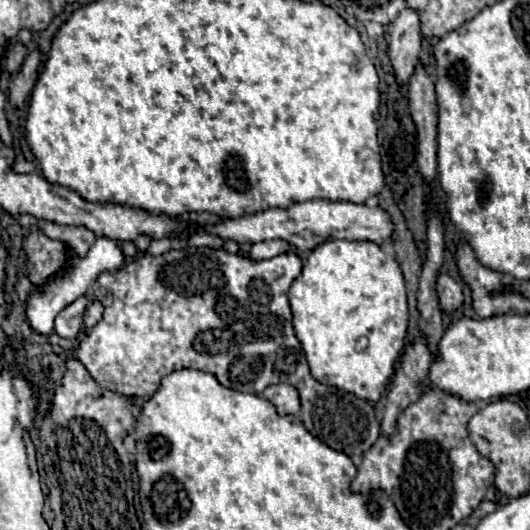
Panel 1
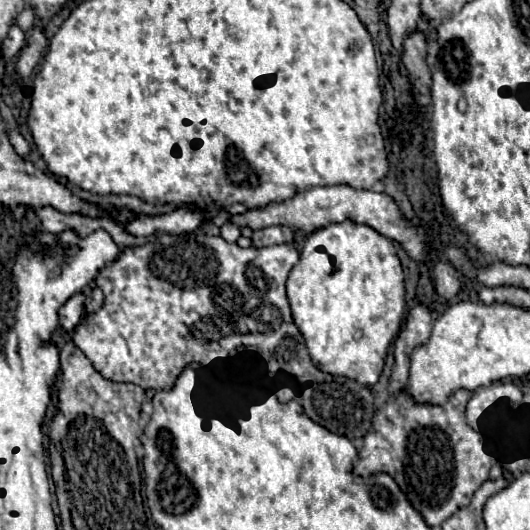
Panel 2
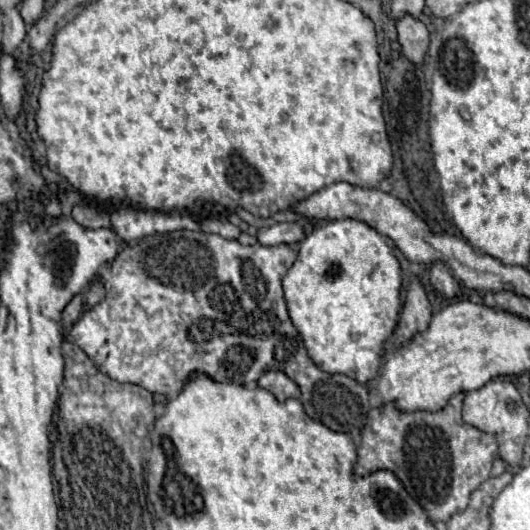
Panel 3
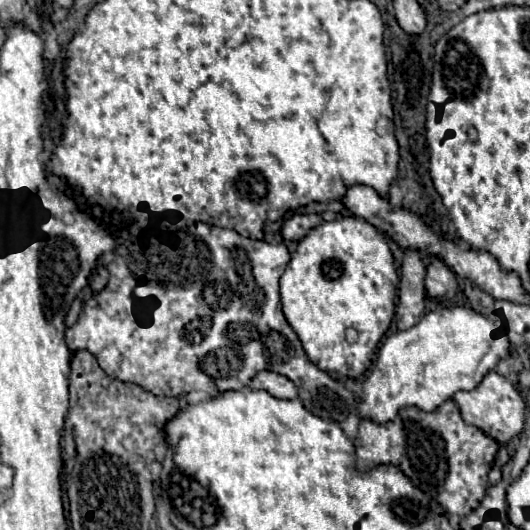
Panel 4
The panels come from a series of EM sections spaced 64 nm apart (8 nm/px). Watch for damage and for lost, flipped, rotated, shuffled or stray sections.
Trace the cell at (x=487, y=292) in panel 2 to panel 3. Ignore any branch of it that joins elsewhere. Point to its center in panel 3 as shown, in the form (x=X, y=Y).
(x=512, y=303)

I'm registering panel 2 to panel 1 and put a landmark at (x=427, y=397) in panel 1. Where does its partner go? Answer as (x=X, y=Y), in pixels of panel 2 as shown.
(x=428, y=383)

